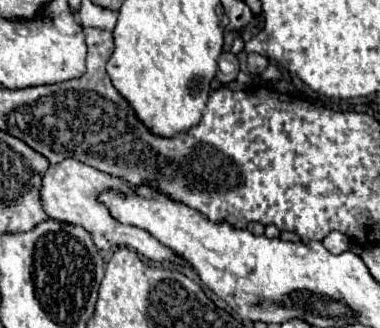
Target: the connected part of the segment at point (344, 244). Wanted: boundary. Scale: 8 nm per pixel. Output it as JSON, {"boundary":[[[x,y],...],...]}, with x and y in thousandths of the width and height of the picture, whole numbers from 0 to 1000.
{"boundary":[[[866,707],[850,732],[850,750],[871,768],[871,774],[897,774],[897,768],[913,768],[924,762],[924,726],[913,726],[908,713],[897,707]]]}

